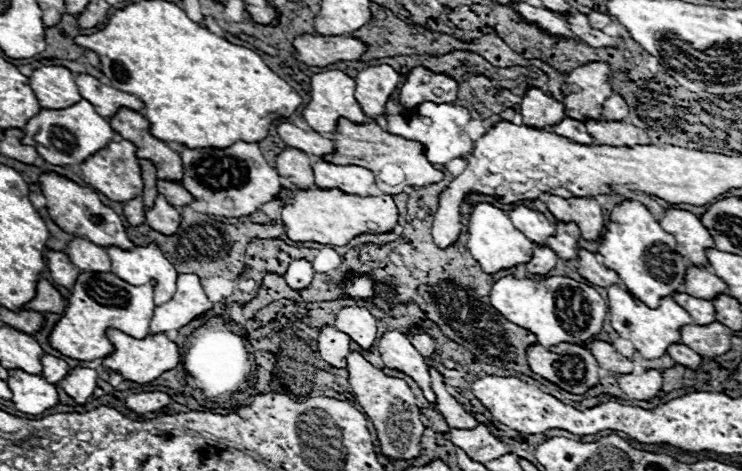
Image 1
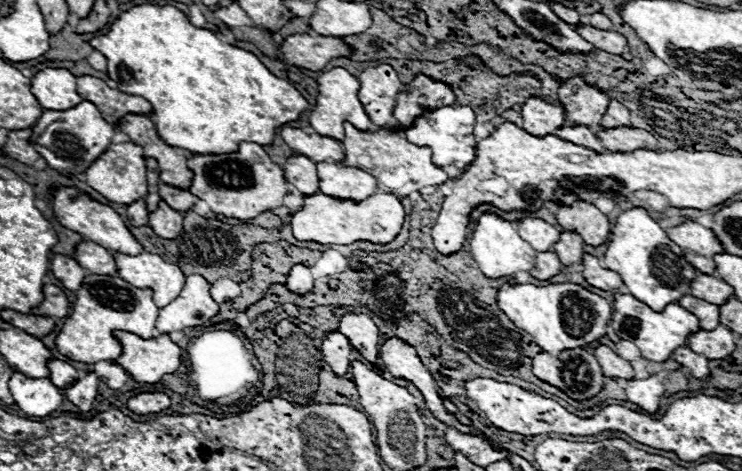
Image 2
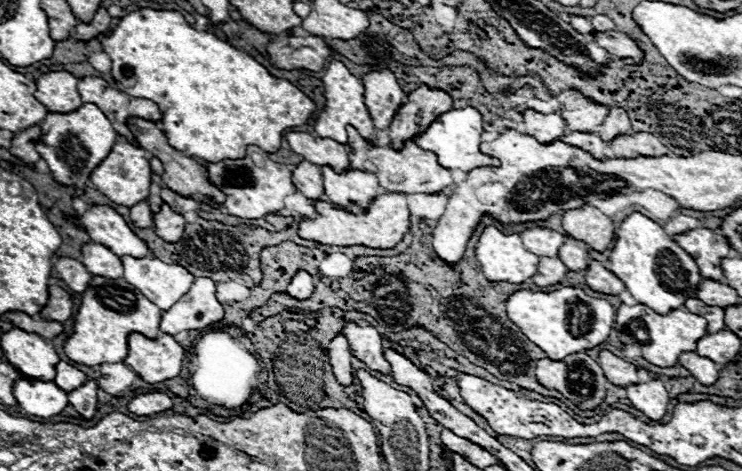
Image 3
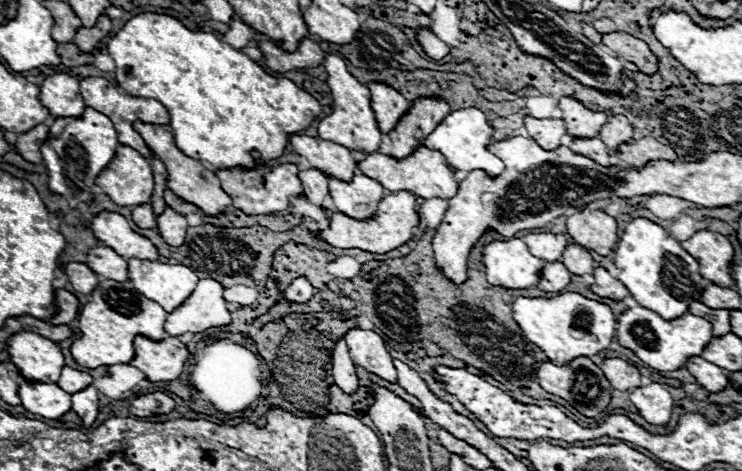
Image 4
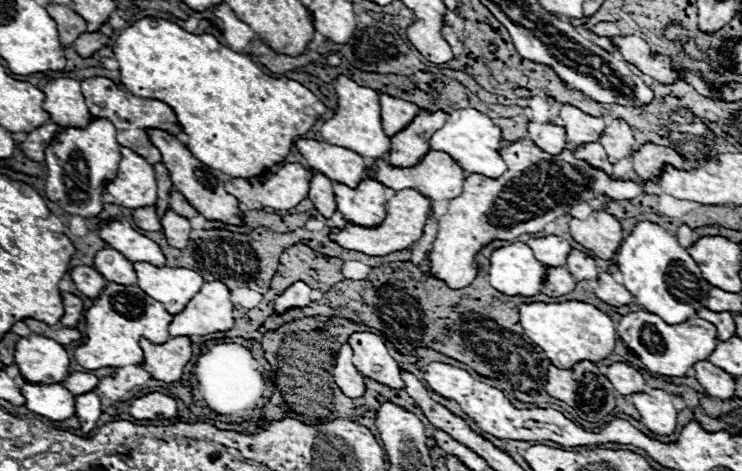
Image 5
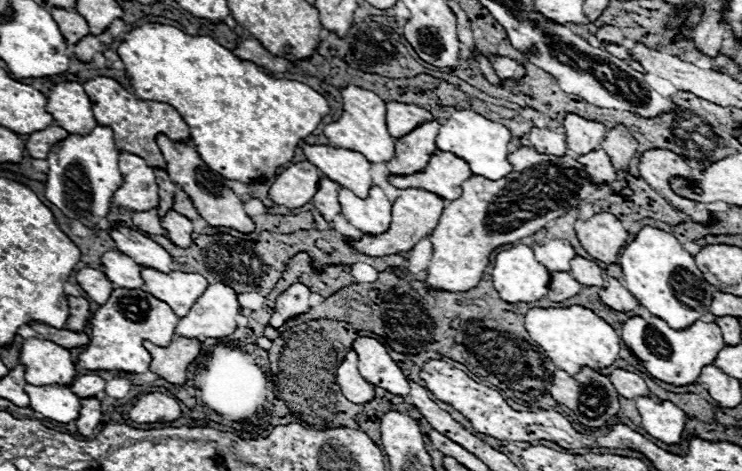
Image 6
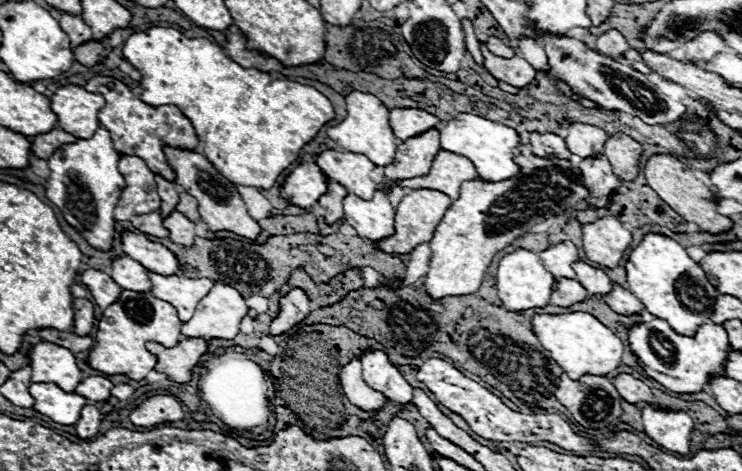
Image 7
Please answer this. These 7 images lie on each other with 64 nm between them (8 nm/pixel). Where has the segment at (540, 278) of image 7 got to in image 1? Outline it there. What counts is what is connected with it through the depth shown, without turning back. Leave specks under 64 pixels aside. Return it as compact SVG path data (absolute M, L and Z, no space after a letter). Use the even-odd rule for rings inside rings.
M474 202L470 204L470 216L468 216L468 250L478 260L484 272L494 274L498 270L514 268L516 264L526 264L532 254L532 242L522 236L500 208L496 208L490 202Z

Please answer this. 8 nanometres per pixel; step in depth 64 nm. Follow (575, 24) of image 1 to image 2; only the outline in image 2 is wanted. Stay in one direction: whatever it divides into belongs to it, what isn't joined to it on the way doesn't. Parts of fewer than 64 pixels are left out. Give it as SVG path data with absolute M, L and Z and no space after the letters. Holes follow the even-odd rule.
M580 24L574 28L586 42L594 44L594 48L606 50L610 54L622 54L626 46L626 38L618 32L604 32L598 28L592 28L590 24Z

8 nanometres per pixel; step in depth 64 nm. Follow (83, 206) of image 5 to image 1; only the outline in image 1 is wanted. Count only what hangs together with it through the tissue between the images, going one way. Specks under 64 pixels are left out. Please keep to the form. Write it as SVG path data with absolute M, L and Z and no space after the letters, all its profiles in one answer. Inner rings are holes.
M80 100L78 104L72 104L62 110L42 108L38 112L38 116L34 116L26 122L22 132L24 132L22 144L34 146L46 162L56 164L56 166L82 164L88 156L92 156L94 152L104 148L114 136L114 130L110 128L110 124L94 110L94 106L88 100Z

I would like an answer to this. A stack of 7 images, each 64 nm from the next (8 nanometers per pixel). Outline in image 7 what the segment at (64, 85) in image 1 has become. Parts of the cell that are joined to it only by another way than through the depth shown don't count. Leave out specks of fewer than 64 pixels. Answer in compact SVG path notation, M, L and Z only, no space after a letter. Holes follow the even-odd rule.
M66 84L50 96L50 110L56 114L58 126L76 138L90 138L100 128L98 110L102 106L104 106L104 98L100 94L86 92L82 86L76 86L76 84Z

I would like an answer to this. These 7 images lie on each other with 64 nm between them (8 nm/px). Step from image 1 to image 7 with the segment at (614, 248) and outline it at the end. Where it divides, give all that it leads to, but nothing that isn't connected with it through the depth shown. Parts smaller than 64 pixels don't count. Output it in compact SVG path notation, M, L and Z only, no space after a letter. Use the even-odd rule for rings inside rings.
M654 232L644 234L638 246L630 250L624 268L628 290L642 300L650 314L666 320L676 332L694 336L694 330L710 320L706 312L712 310L718 290L708 282L700 264L696 264L676 240Z

